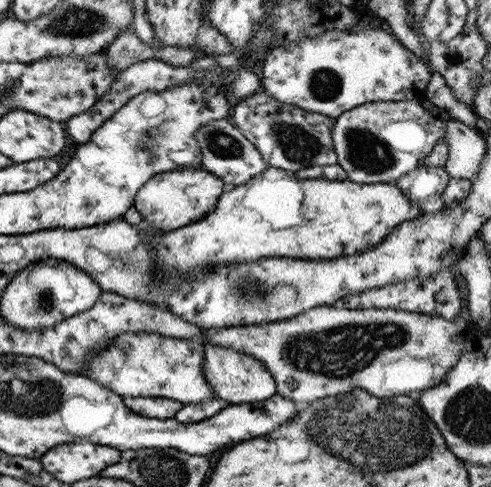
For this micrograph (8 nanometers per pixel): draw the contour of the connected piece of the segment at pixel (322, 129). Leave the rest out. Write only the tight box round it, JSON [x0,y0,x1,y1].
[229,89,336,173]

